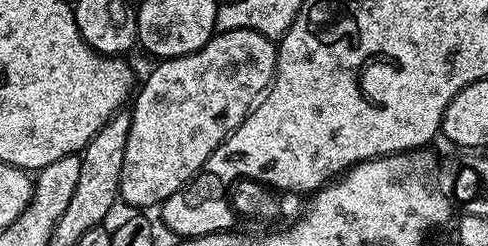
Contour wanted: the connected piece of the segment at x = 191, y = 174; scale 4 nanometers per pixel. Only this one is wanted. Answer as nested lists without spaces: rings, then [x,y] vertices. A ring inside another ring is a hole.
[[[235,29],[234,31],[222,31],[214,34],[213,38],[207,41],[207,45],[203,45],[195,53],[180,55],[174,59],[162,59],[156,65],[158,67],[146,77],[142,87],[140,84],[139,90],[132,100],[134,103],[129,120],[129,132],[127,133],[127,149],[123,149],[123,173],[119,177],[119,199],[122,204],[124,202],[130,203],[133,209],[149,209],[145,207],[153,206],[156,208],[197,176],[201,166],[207,161],[207,157],[211,157],[211,153],[216,147],[245,120],[254,104],[264,96],[277,69],[277,48],[274,40],[265,35],[255,33],[251,29]]]

